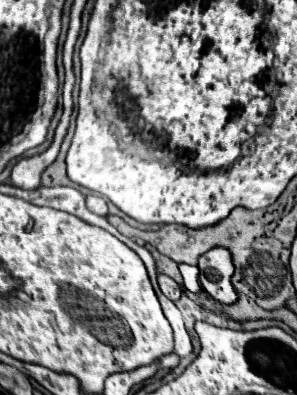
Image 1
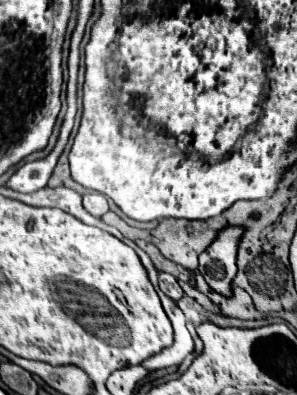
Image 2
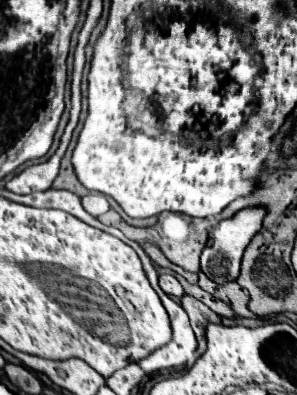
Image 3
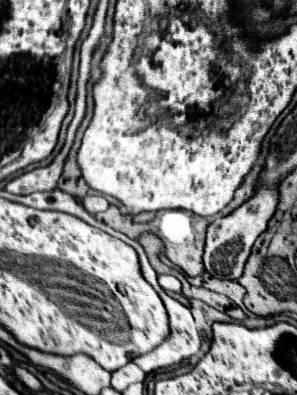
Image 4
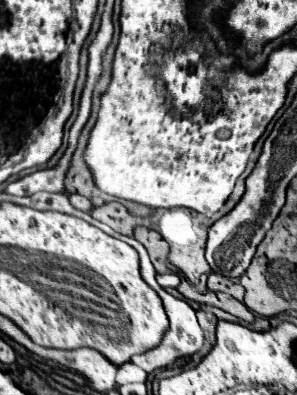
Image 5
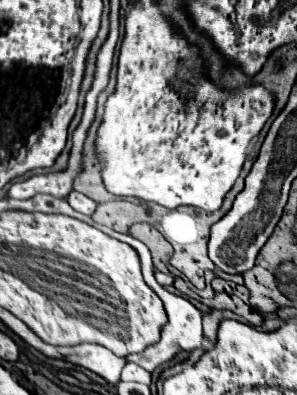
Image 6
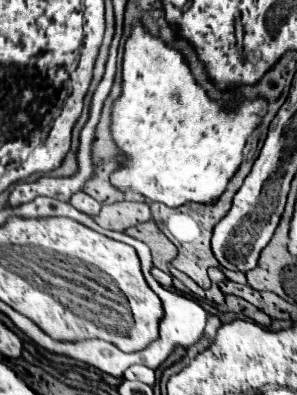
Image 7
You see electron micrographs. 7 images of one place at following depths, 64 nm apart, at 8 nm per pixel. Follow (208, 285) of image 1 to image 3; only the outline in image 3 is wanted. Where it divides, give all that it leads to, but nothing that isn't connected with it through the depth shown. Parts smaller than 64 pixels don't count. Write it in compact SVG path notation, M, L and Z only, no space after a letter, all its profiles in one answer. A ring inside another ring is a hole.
M244 208L240 210L234 218L230 220L222 220L218 226L214 226L210 230L210 238L208 244L200 256L200 270L216 284L226 284L238 278L240 274L240 260L244 254L244 248L248 246L248 240L252 240L252 236L262 228L262 220L264 220L266 210L264 208Z

